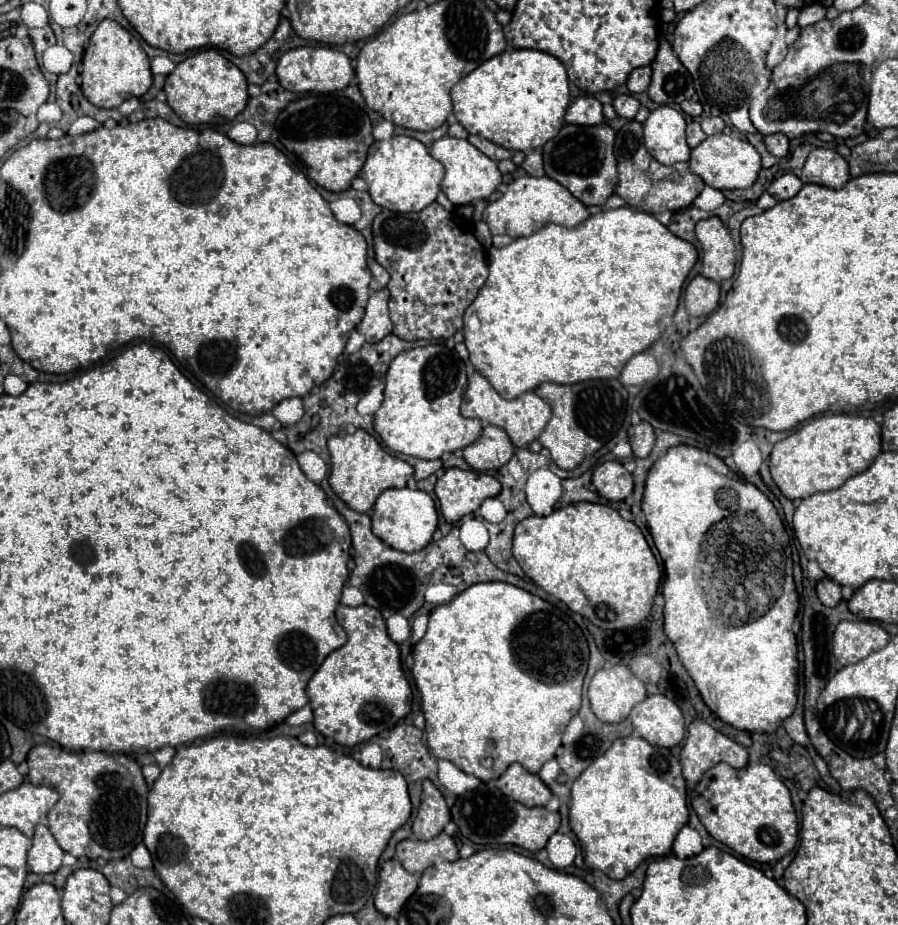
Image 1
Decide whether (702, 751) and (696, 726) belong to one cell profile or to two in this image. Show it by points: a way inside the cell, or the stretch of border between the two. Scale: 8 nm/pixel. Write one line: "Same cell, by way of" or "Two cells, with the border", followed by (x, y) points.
Same cell, by way of (708, 739)

